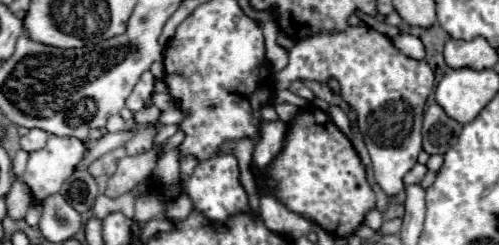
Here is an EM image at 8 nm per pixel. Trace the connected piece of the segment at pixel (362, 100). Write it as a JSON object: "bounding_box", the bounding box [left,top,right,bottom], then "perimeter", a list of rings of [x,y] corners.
{"bounding_box":[275,26,433,194],"perimeter":[[[357,26],[341,34],[323,34],[297,42],[289,50],[287,68],[275,76],[275,88],[285,90],[293,80],[329,82],[329,78],[341,84],[343,100],[357,114],[377,184],[385,194],[397,194],[403,190],[403,176],[417,164],[417,154],[421,152],[423,108],[433,92],[433,70],[425,60],[405,56],[377,30]]]}

